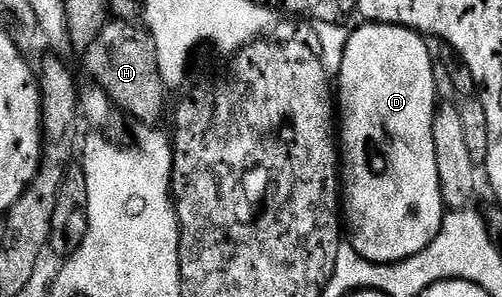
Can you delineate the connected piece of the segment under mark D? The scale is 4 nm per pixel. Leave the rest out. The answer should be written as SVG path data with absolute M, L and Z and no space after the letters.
M367 23L366 28L358 28L349 33L344 50L344 58L338 69L339 80L336 80L336 88L340 90L340 116L342 112L342 132L340 128L340 152L342 155L341 177L343 184L344 212L348 214L348 222L352 237L350 243L361 256L368 261L378 263L394 263L415 256L438 236L442 228L446 207L442 198L442 187L438 177L436 166L436 146L434 145L434 118L436 115L436 93L434 87L434 74L436 65L430 56L430 48L426 44L425 37L409 28L392 24Z

